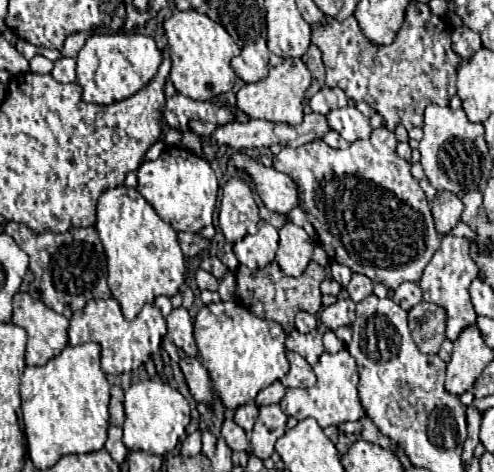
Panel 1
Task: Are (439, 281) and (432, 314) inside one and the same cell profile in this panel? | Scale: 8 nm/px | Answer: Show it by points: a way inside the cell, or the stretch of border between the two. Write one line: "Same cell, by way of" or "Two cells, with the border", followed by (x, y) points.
Two cells, with the border (423, 300), (429, 301), (433, 304), (441, 305), (441, 308), (445, 309), (445, 312), (447, 313), (445, 336), (447, 338)

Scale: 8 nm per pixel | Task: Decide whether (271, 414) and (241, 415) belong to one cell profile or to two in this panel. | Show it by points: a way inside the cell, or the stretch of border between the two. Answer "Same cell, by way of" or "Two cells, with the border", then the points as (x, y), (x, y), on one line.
Two cells, with the border (249, 434), (251, 434), (252, 429), (256, 424), (257, 418), (259, 417), (259, 407)

